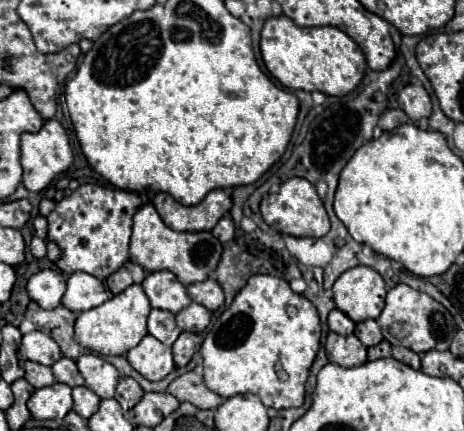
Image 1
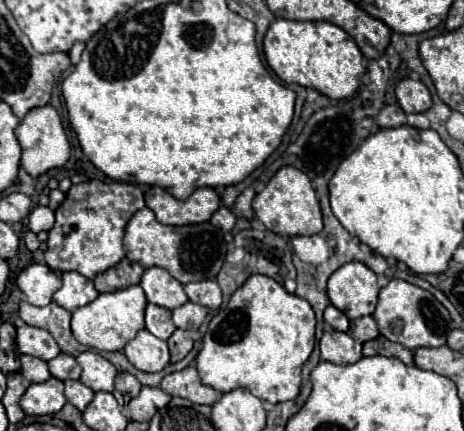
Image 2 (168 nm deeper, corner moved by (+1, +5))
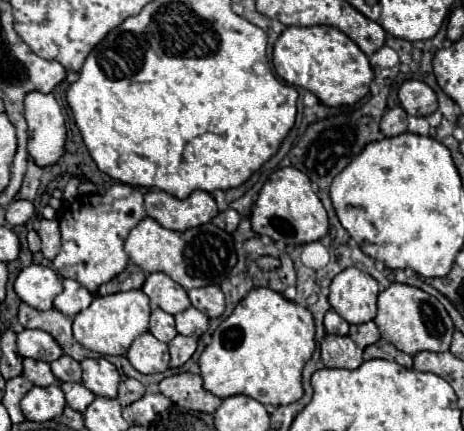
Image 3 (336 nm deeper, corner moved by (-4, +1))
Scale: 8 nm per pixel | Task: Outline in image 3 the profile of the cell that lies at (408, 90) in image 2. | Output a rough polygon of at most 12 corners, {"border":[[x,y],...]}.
{"border":[[417,79],[398,91],[409,115],[427,117],[437,111],[437,95]]}

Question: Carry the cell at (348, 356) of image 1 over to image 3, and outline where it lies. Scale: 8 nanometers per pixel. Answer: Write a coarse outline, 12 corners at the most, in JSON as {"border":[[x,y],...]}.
{"border":[[327,335],[321,341],[325,367],[357,369],[363,351],[349,339]]}

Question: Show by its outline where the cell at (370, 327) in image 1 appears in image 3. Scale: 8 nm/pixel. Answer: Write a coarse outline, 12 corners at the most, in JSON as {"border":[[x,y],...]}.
{"border":[[373,321],[351,325],[349,337],[357,347],[379,341],[379,329]]}

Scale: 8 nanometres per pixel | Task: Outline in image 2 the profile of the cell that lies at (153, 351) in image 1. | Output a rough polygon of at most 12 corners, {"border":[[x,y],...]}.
{"border":[[142,329],[126,347],[128,361],[146,373],[170,363],[166,341]]}

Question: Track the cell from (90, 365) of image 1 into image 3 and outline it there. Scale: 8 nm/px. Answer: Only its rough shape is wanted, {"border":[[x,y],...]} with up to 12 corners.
{"border":[[83,359],[83,385],[117,397],[119,371],[107,359]]}

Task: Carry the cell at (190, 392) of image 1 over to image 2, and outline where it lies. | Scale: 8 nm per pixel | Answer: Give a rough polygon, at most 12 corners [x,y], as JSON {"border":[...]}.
{"border":[[194,367],[166,375],[160,387],[172,397],[214,405],[218,393]]}

